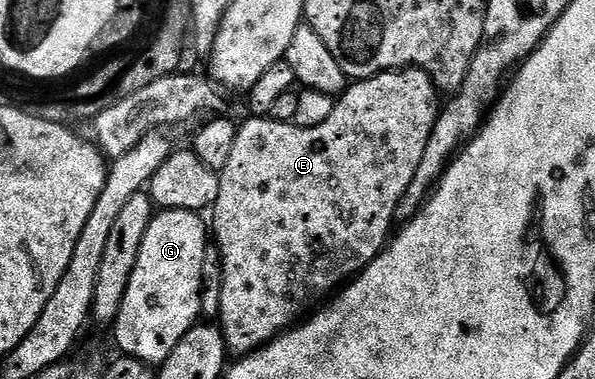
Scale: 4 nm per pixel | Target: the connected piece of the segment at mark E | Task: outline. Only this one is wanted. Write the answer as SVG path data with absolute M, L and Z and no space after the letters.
M405 68L398 72L382 72L371 77L370 80L354 81L347 91L336 99L333 114L329 114L329 118L325 118L321 126L299 128L294 122L282 124L270 118L247 118L244 124L238 125L239 133L233 142L233 154L229 154L229 162L225 162L223 171L219 173L217 202L209 212L209 232L213 237L214 247L219 249L223 268L217 323L223 329L223 337L228 349L236 357L242 358L248 352L255 352L271 340L278 338L304 315L302 312L306 308L314 309L316 307L314 304L322 296L330 297L336 289L358 276L387 247L393 232L391 223L396 223L401 198L405 190L409 190L409 182L413 182L417 174L417 166L421 166L425 146L429 146L433 126L441 111L439 99L441 99L440 93L427 72L422 72L419 68Z

